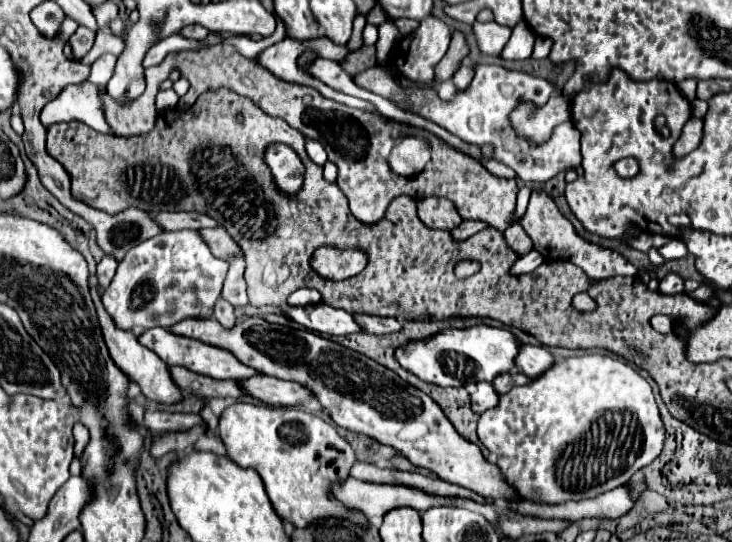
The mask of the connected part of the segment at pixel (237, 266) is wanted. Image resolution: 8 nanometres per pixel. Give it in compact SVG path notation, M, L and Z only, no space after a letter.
M239 257L231 263L229 273L227 273L227 281L223 285L223 297L239 307L239 305L247 305L247 293L245 293L245 279L243 279L243 269L245 269L245 261Z

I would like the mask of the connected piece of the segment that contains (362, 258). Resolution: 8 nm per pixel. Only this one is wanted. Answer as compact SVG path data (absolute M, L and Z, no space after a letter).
M323 245L313 255L313 269L329 279L347 279L363 271L367 265L367 253L363 249L337 249Z

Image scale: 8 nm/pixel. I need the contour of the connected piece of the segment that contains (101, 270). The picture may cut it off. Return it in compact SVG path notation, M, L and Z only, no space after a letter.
M103 255L103 259L97 265L97 281L103 289L111 283L115 269L117 269L117 259L113 255Z

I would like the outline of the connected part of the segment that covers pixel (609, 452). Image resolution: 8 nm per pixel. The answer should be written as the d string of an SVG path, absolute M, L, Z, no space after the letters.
M581 355L555 361L531 383L499 395L497 407L481 413L477 427L481 443L497 455L497 465L507 481L513 481L525 493L525 499L539 503L579 501L625 485L635 471L661 453L663 433L651 385L631 365L609 355Z

